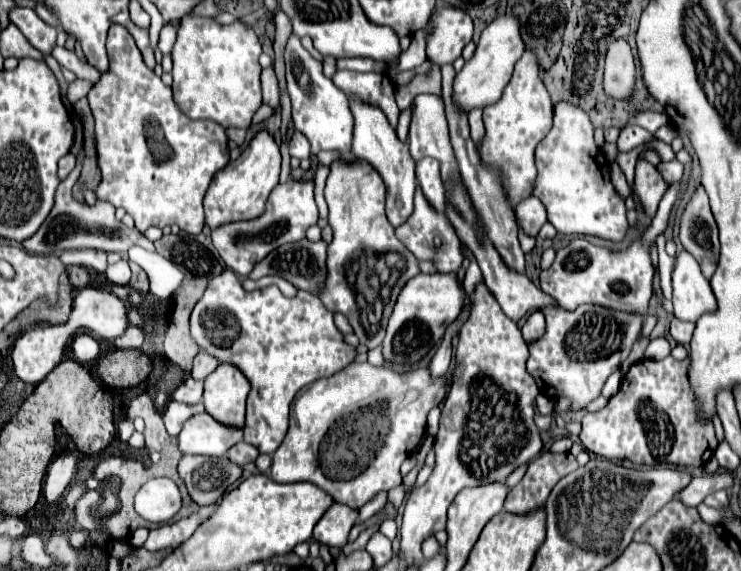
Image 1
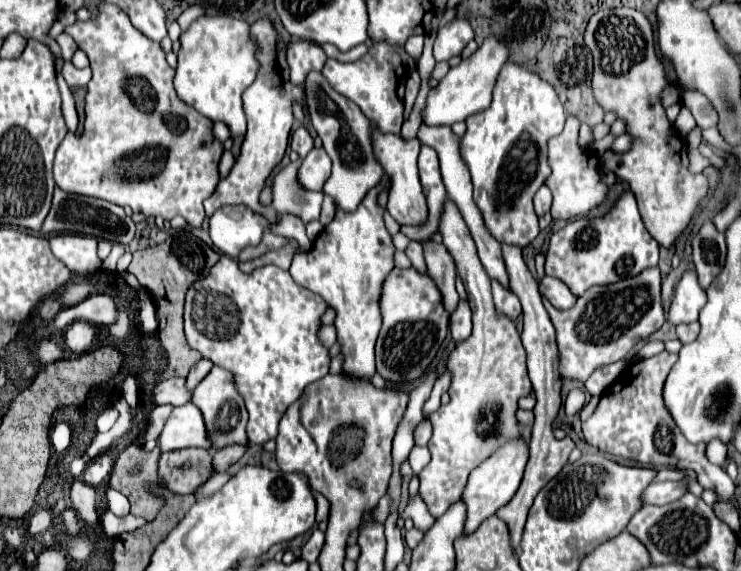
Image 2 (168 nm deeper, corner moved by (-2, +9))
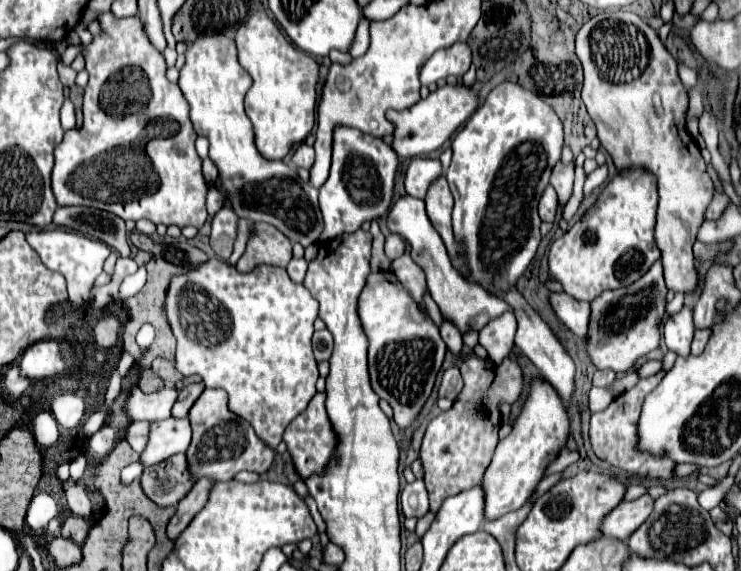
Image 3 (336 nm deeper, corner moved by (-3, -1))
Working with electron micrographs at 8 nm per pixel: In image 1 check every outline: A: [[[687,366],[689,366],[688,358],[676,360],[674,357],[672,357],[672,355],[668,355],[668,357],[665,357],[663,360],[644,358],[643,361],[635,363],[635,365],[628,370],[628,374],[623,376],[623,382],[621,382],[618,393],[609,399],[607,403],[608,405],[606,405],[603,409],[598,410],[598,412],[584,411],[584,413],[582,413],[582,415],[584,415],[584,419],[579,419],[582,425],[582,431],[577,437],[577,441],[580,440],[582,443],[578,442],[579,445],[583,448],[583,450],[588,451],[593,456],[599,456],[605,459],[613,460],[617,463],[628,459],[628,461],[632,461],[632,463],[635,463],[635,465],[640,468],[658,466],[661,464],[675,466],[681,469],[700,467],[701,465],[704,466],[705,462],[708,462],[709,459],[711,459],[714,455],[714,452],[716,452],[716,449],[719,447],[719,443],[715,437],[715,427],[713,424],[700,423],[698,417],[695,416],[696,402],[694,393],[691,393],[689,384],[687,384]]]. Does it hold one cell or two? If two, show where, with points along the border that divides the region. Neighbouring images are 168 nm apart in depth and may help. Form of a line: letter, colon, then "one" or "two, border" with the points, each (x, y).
A: one

